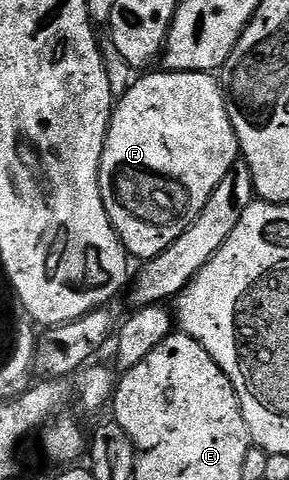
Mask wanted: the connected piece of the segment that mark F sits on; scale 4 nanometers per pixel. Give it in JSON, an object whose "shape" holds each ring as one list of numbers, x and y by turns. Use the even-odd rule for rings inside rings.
{"shape":[[148,71,137,76,140,78,125,91,124,98,121,101,119,98,115,102,112,118,108,124,108,134,104,140,104,150,100,156,100,194,104,200,108,217,112,220,112,225,125,249,133,258,140,257,139,259,151,259,162,251,166,251,166,247,170,247,170,243,174,243,174,239,178,239,182,235,182,231,186,231,186,227,190,227,190,223,194,223,196,216,206,207,214,187,218,187,218,183,222,183,222,179,226,179,228,172,237,165,242,157,236,132,230,123,228,98,225,97,219,80,212,73,152,72]]}

